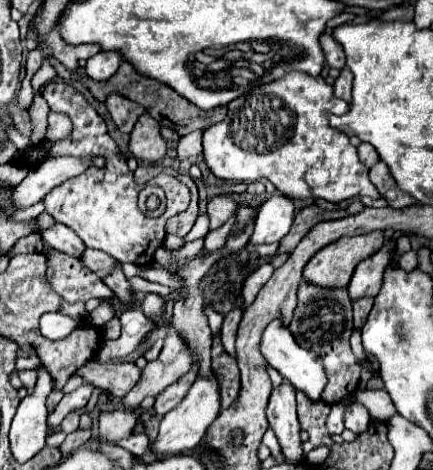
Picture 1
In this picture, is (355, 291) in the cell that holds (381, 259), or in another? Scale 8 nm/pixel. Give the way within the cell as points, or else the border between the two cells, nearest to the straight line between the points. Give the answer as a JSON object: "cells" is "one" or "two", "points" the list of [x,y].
{"cells":"one","points":[[373,278]]}

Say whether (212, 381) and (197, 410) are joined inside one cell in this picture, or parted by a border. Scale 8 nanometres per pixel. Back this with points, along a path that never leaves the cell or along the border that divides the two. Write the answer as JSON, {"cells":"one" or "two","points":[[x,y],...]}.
{"cells":"one","points":[[211,396]]}

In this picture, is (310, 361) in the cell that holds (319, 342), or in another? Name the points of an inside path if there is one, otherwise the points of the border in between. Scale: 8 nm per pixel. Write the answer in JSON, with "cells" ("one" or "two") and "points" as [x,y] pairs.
{"cells":"two","points":[[289,327],[294,340],[302,348],[317,352],[324,363],[328,383],[326,388],[324,388],[321,401]]}

